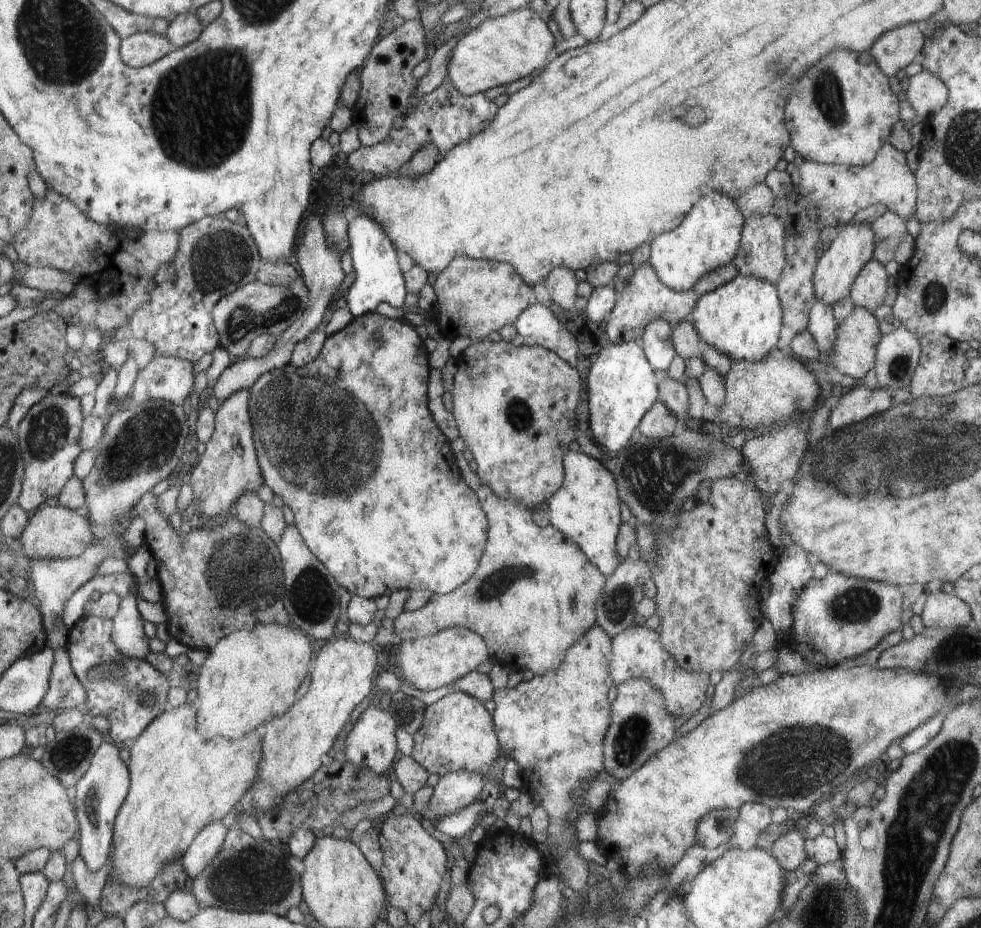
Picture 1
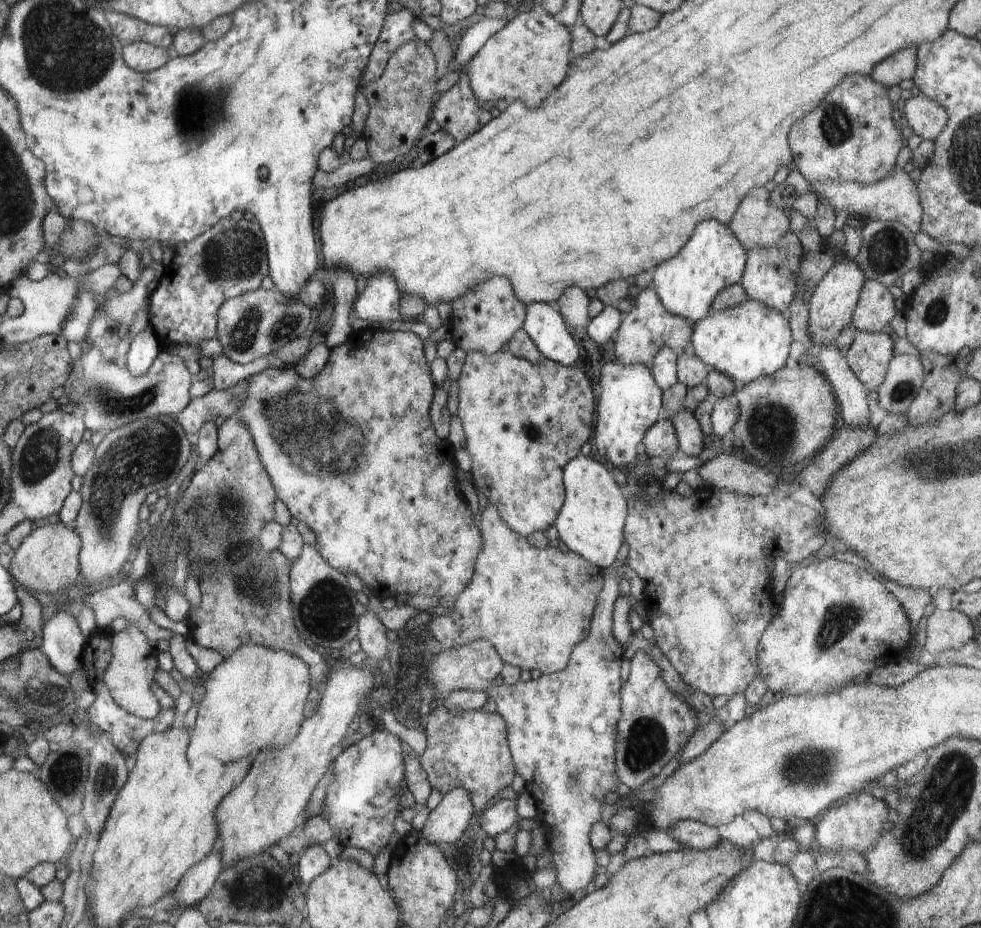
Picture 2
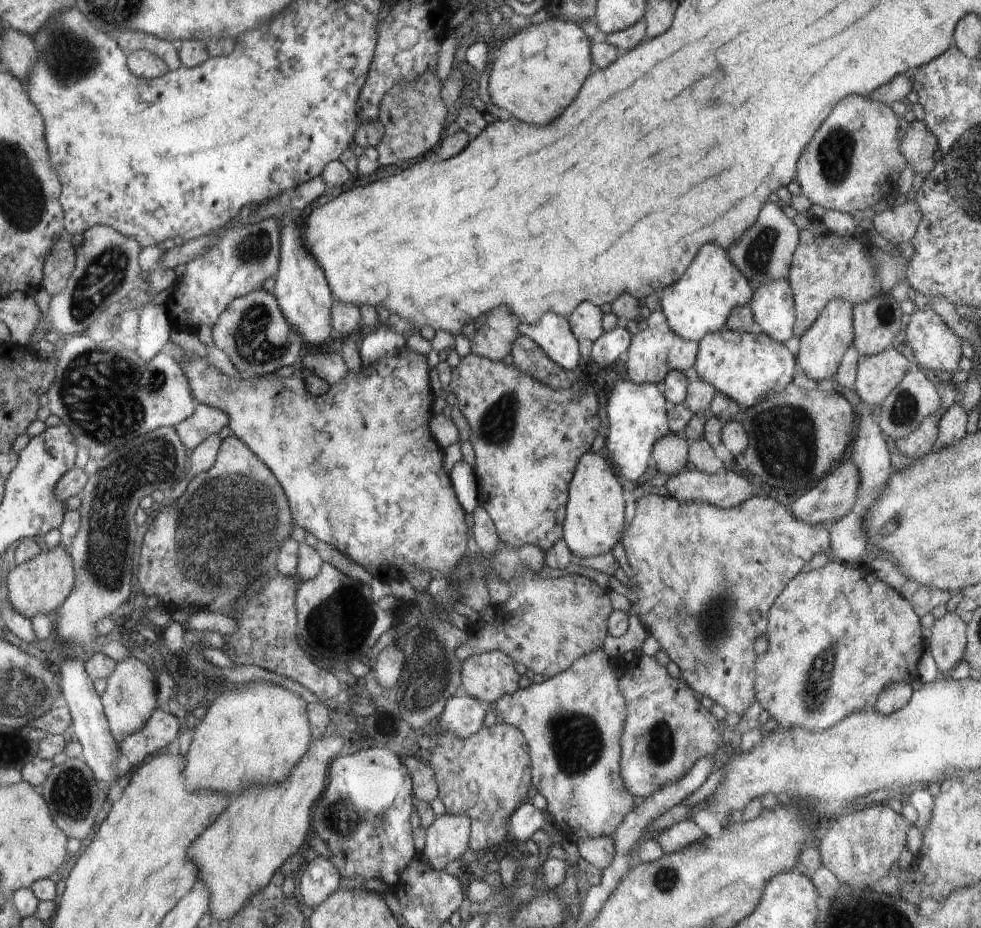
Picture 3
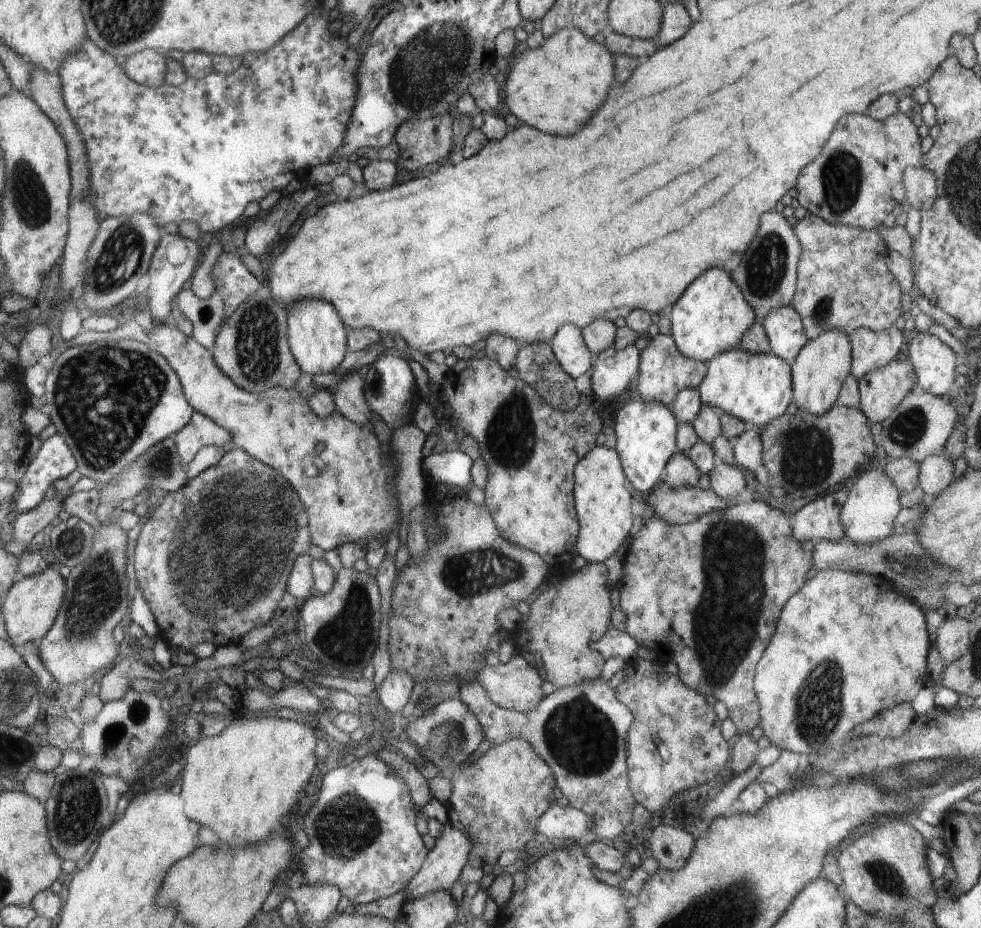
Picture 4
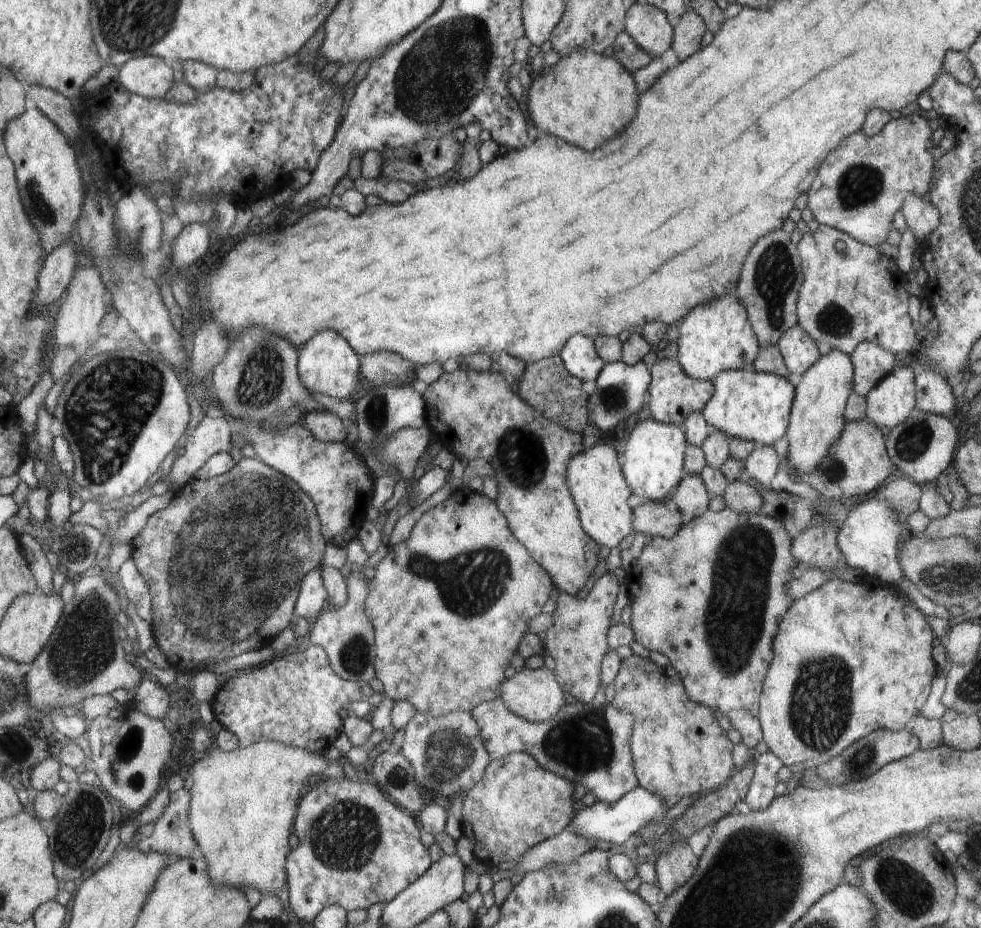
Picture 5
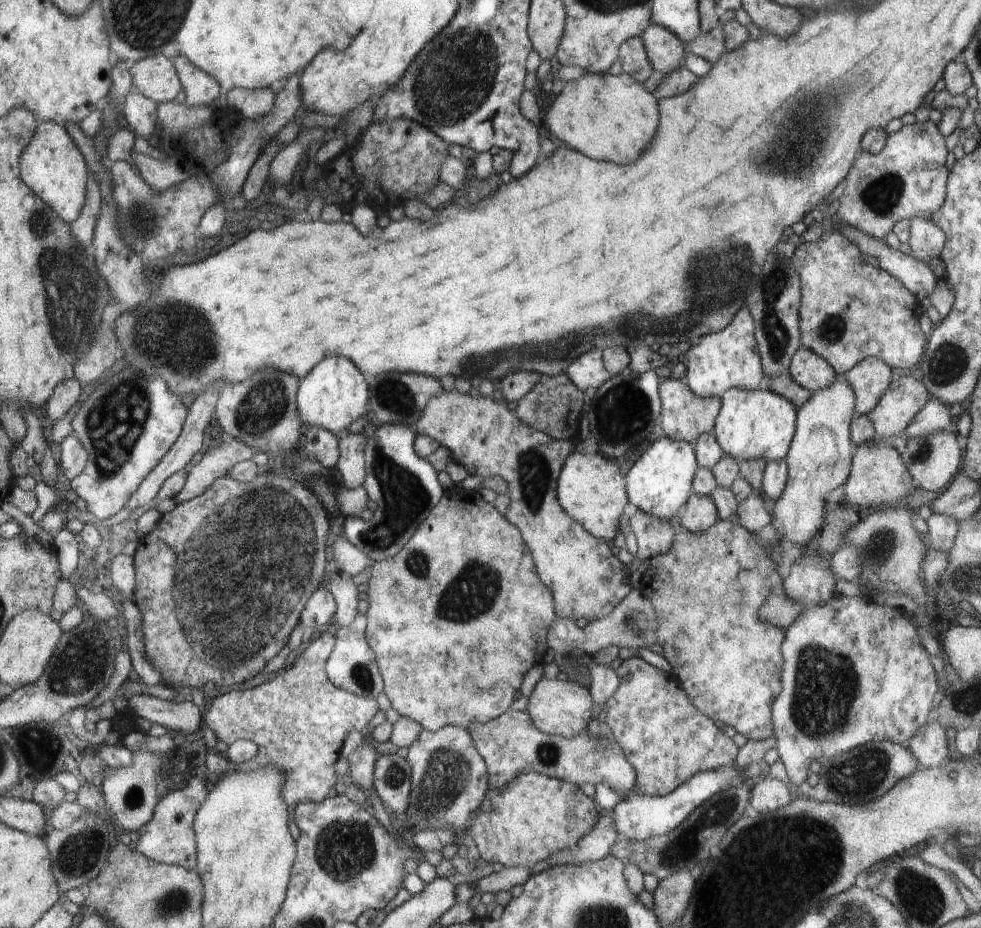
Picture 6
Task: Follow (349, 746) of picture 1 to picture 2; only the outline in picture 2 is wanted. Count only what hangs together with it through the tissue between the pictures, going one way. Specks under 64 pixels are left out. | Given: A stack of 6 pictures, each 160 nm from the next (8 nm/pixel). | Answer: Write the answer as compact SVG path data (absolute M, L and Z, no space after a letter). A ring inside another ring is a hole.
M373 728L361 741L346 748L334 759L331 770L334 781L328 786L323 800L322 816L335 828L334 838L340 850L352 845L378 857L390 844L394 832L394 818L398 814L404 763L402 746L396 735L384 728Z

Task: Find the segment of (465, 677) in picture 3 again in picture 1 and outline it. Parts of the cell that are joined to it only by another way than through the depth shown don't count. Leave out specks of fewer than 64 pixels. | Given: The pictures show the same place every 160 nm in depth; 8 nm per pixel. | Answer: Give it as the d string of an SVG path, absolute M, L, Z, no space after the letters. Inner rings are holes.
M454 626L424 639L403 639L400 640L399 647L399 675L403 675L404 670L404 682L415 686L418 690L434 690L454 683L476 671L482 662L490 660L488 646L482 637L464 627Z

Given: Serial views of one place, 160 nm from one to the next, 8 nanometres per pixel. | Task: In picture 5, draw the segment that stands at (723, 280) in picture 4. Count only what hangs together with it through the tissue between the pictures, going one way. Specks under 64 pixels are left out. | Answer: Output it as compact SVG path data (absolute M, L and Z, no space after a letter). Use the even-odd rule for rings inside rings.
M729 293L709 305L699 305L685 317L678 332L676 360L694 380L710 381L713 384L713 380L725 371L752 369L760 352L756 333L735 293Z

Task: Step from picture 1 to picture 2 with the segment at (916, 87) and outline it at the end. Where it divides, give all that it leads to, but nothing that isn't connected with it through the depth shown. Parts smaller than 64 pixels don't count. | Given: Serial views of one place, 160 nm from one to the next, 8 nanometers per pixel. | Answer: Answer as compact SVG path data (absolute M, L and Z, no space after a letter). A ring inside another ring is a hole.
M906 94L904 116L914 135L922 140L935 140L944 130L948 117L944 107L922 94Z

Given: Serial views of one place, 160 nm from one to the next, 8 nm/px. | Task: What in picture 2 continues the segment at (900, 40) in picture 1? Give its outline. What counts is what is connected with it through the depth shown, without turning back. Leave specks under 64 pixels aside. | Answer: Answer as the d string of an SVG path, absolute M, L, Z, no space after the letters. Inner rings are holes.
M908 48L898 52L898 56L892 56L890 60L884 60L874 72L874 82L887 89L899 85L904 80L912 79L917 67L916 48Z

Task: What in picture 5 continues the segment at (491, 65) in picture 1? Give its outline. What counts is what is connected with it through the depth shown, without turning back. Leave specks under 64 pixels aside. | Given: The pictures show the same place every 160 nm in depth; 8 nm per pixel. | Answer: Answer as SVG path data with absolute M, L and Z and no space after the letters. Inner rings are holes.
M581 48L533 77L532 88L526 93L524 102L530 107L530 116L540 130L592 152L622 134L636 118L638 90L634 80L634 76L615 57L605 57Z

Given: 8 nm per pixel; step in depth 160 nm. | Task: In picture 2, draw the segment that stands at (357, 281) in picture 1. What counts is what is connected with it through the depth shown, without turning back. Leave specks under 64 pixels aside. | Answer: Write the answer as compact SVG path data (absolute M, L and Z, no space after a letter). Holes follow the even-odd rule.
M377 275L367 281L367 286L355 300L354 312L360 320L366 320L370 326L368 330L382 330L382 327L373 327L372 324L394 322L402 320L400 315L401 292L397 282L390 275Z

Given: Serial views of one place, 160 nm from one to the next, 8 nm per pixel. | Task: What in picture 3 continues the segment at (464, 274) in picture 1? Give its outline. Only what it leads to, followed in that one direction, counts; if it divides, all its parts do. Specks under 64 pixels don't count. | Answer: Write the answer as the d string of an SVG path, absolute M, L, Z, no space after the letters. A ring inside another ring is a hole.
M497 308L482 316L477 323L477 332L471 340L471 352L503 362L511 354L514 341L520 335L518 318L507 308Z

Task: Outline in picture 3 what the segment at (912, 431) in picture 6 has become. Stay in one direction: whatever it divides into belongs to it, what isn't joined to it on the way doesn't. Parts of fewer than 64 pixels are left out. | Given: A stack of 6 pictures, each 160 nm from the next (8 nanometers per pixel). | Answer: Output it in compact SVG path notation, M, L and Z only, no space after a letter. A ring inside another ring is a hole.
M916 308L911 314L911 320L906 325L906 342L912 348L918 367L928 376L935 372L956 372L962 356L962 339L934 311Z

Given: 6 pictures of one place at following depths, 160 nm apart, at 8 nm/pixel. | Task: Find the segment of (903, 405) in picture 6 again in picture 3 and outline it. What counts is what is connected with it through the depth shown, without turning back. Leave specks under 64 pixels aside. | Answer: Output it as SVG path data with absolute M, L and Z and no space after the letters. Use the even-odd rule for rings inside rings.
M894 346L871 357L859 357L854 389L861 402L868 408L881 406L910 367L908 359Z

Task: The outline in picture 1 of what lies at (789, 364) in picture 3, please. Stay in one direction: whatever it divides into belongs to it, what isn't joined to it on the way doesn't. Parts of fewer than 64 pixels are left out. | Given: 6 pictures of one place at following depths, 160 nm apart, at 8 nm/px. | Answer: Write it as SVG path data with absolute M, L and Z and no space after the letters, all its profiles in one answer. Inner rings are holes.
M738 274L733 281L721 286L717 291L700 297L694 312L689 316L689 321L699 334L703 346L715 348L723 355L729 356L732 361L760 363L778 344L780 328L782 328L782 311L783 308L780 308L776 296L776 287L772 283Z

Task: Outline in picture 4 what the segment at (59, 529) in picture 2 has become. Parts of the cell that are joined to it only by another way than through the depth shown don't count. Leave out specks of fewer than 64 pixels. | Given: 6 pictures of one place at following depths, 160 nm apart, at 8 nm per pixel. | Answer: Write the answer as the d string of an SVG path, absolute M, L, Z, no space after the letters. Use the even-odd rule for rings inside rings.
M52 566L46 568L46 571L41 574L20 577L18 581L15 581L13 587L8 590L2 606L6 632L12 644L18 647L22 647L22 644L26 642L38 644L56 623L57 616L64 606L65 595L66 581Z

